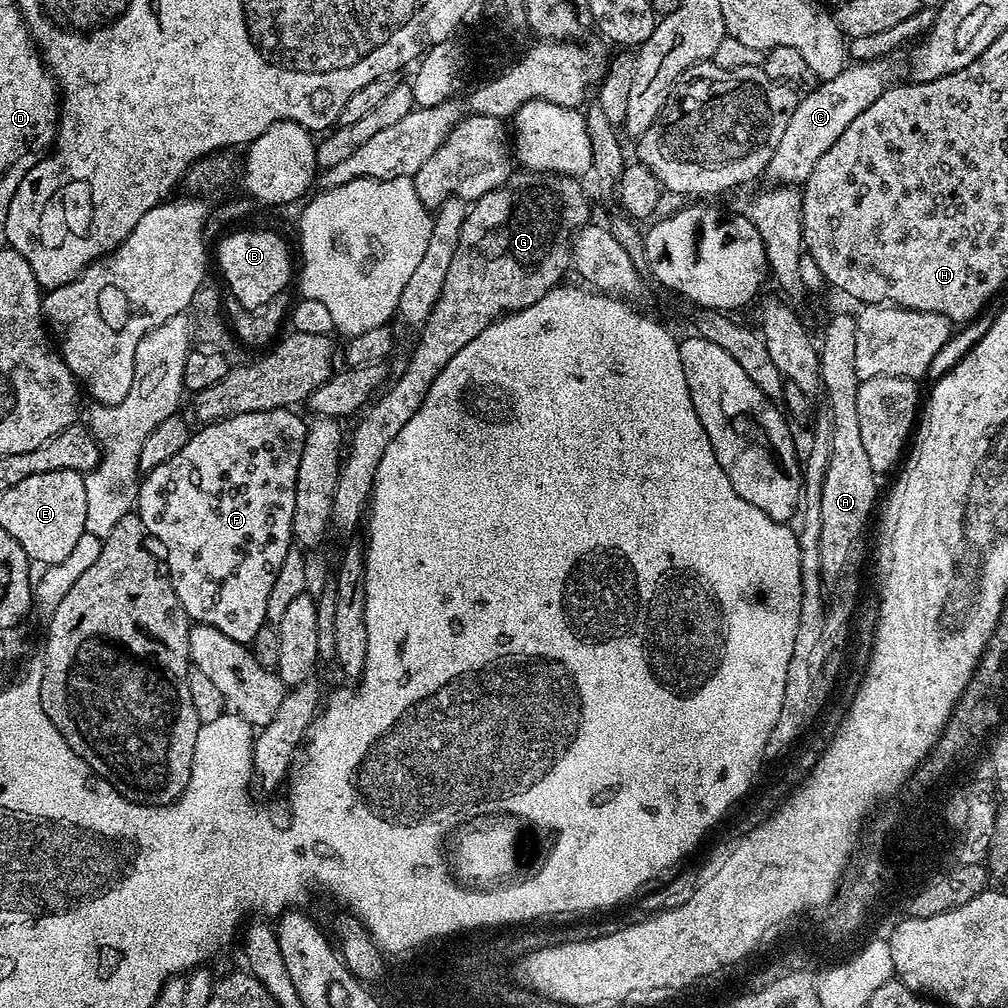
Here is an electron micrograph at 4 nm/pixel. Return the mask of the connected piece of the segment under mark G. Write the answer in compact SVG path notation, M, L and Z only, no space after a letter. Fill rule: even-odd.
M527 170L513 171L505 184L490 190L467 209L458 246L455 247L450 266L447 267L440 297L428 320L419 329L420 341L417 342L412 356L407 357L404 372L395 377L397 380L389 392L383 391L375 402L367 407L359 417L361 420L356 429L350 432L350 449L340 469L338 486L334 494L331 523L333 529L345 528L346 531L352 532L360 522L362 524L366 516L366 505L372 495L372 483L376 477L378 462L382 462L386 446L390 446L390 442L396 437L398 430L406 426L406 422L415 420L418 406L422 406L434 378L442 374L450 358L454 358L454 354L458 354L458 350L462 350L466 342L474 342L474 338L478 338L482 330L486 330L491 324L511 313L534 306L538 298L542 298L563 281L560 279L567 274L568 267L572 264L572 256L574 257L574 237L585 224L589 223L588 210L590 203L582 194L582 186L577 177Z

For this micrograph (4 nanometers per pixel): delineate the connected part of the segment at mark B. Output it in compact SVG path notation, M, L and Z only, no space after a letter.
M244 228L241 232L232 232L217 248L214 248L214 260L220 263L220 272L224 275L224 280L228 283L228 288L232 291L232 300L244 308L257 308L270 298L274 298L278 293L285 291L289 286L288 279L293 279L294 264L292 268L292 256L288 253L288 244L276 232L271 232L268 228Z

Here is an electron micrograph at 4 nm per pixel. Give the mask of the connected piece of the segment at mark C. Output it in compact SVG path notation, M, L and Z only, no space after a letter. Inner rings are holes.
M900 54L883 56L870 62L849 63L838 74L829 80L821 80L815 88L809 88L796 101L796 109L786 124L774 155L765 168L765 179L782 186L800 186L810 178L814 166L818 166L818 158L842 138L842 130L866 110L887 88L891 88L903 76L906 60Z

